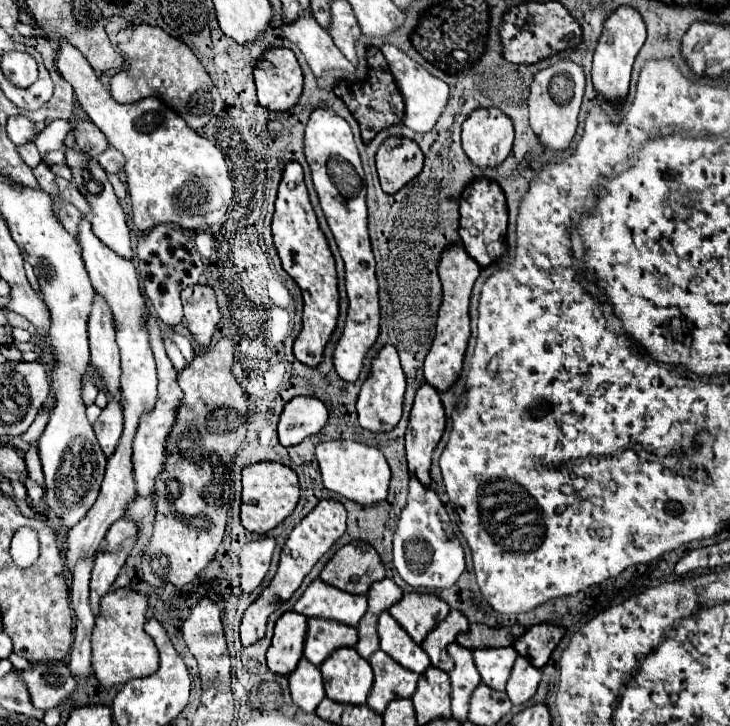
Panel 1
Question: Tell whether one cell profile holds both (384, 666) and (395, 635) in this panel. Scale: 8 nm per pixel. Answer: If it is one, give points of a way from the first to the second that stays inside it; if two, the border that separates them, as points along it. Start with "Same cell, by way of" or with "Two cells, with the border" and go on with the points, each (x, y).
Two cells, with the border (380, 650), (394, 659), (396, 663), (402, 665), (404, 669), (409, 669), (412, 673), (417, 673), (419, 676)

